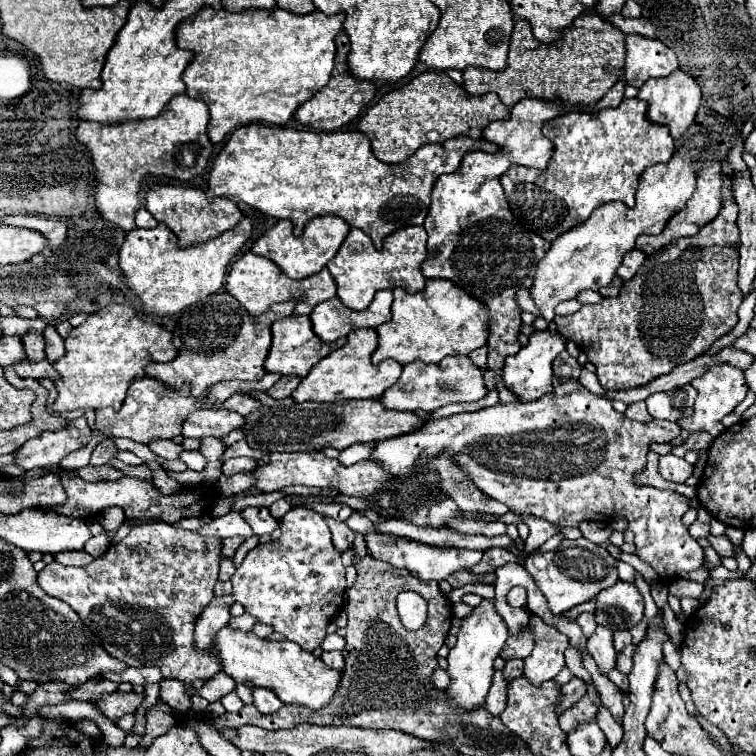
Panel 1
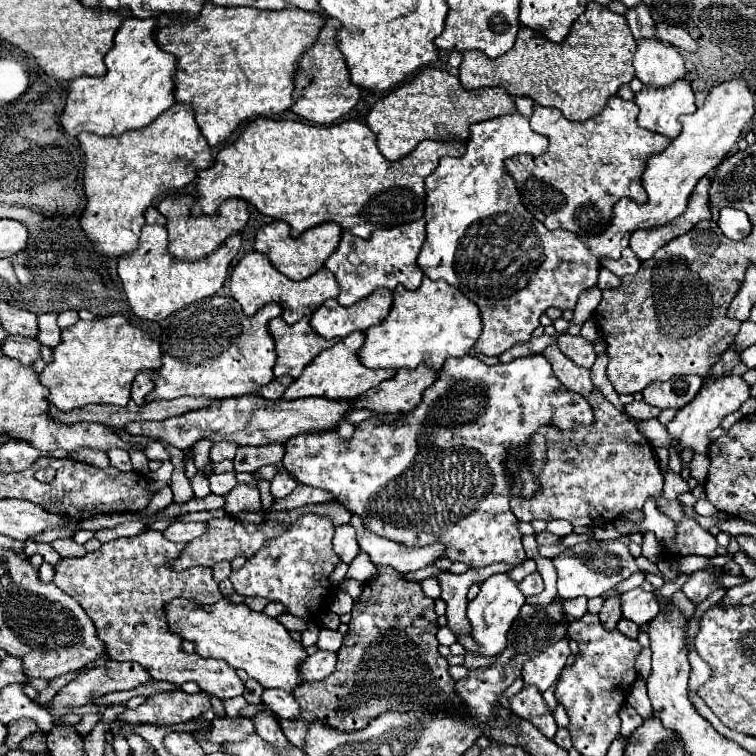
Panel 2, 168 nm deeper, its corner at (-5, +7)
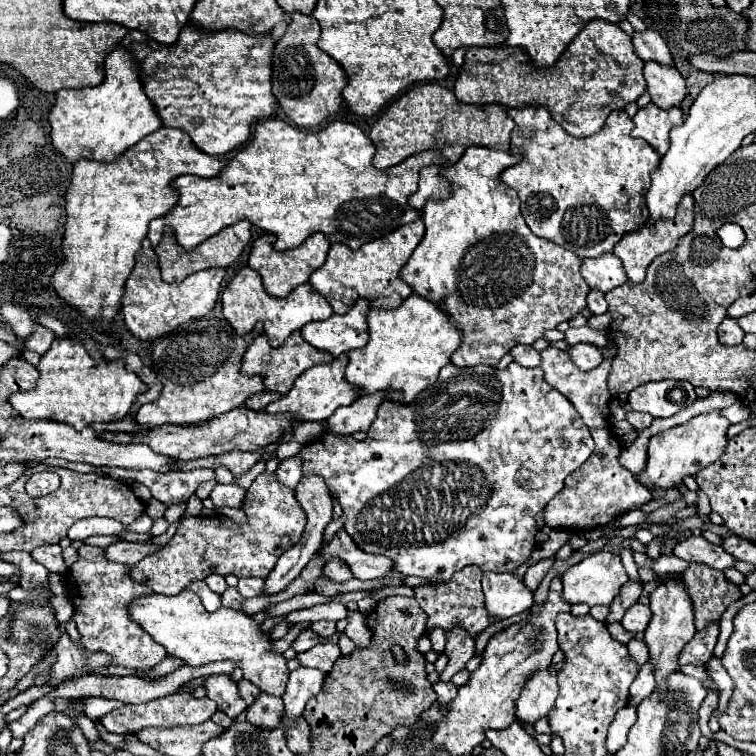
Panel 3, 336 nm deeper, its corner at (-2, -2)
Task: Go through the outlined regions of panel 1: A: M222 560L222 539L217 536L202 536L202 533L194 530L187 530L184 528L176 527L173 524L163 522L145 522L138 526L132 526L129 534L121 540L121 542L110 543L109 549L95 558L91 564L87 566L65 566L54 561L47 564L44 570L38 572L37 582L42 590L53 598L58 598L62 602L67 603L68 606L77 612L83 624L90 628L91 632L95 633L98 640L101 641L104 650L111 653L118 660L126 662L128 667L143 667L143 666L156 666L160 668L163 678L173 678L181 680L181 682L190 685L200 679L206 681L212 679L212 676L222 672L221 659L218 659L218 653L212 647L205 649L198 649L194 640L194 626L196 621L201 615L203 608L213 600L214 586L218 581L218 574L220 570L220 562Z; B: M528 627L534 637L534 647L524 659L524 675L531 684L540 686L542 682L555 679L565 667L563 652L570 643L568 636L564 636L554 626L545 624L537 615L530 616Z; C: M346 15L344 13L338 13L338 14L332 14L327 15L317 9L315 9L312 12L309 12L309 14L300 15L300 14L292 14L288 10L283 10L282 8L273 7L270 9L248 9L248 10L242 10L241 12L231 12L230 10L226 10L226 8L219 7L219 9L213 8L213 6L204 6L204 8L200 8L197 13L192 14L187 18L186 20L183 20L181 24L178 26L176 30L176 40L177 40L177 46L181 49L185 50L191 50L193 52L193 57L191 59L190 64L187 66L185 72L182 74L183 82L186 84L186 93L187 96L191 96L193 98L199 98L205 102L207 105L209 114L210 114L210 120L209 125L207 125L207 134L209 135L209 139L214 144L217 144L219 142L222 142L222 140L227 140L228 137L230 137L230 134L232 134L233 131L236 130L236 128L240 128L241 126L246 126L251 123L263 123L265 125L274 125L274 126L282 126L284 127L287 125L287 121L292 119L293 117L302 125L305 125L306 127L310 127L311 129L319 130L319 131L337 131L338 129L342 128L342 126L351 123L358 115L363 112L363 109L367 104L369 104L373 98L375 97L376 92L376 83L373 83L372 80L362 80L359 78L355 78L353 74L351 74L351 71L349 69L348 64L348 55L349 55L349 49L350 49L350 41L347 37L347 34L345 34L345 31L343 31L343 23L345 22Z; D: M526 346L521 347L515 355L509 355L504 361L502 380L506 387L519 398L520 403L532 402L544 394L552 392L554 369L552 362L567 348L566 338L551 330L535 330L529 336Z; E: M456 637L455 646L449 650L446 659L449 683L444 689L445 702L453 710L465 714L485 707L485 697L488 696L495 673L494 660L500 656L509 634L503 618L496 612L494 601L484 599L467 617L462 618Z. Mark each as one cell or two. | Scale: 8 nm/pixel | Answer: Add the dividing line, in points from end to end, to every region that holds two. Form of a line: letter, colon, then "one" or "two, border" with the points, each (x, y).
A: one
B: one
C: two, border (342, 30), (334, 39), (335, 55), (327, 82), (294, 111), (294, 116)
D: one
E: one

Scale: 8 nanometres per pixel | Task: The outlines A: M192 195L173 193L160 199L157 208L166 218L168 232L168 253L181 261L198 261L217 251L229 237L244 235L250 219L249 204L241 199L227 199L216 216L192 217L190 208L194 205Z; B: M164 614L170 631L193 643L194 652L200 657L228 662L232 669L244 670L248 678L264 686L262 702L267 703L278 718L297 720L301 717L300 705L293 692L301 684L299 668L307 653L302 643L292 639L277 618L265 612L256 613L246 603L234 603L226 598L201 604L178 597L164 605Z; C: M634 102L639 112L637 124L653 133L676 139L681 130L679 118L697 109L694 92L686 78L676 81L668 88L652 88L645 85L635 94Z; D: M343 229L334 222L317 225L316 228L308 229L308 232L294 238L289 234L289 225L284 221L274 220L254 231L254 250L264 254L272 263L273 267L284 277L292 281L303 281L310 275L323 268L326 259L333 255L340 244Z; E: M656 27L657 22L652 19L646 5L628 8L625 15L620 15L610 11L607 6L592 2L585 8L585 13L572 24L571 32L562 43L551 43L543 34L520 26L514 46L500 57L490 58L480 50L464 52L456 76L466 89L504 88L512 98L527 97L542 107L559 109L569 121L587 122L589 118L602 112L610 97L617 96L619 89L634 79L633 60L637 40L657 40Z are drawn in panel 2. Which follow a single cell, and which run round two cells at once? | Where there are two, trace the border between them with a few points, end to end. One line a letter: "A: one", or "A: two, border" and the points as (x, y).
A: one
B: two, border (265, 689), (281, 688), (292, 693)
C: one
D: one
E: two, border (625, 15), (627, 25), (636, 40)

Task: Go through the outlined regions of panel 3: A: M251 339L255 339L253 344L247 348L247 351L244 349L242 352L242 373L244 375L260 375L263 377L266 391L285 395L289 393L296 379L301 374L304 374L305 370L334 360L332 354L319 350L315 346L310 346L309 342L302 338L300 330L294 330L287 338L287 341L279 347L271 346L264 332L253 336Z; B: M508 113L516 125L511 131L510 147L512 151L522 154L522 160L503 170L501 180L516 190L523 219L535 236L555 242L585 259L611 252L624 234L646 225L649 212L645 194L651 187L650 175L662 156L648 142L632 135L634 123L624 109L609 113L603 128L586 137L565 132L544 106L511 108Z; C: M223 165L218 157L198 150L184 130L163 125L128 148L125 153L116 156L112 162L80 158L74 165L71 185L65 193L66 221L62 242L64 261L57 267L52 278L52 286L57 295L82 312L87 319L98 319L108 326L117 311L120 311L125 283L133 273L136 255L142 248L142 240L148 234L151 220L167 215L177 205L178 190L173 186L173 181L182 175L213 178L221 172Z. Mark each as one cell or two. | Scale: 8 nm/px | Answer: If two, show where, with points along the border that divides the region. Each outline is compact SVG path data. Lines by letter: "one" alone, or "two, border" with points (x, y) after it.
A: one
B: one
C: one

